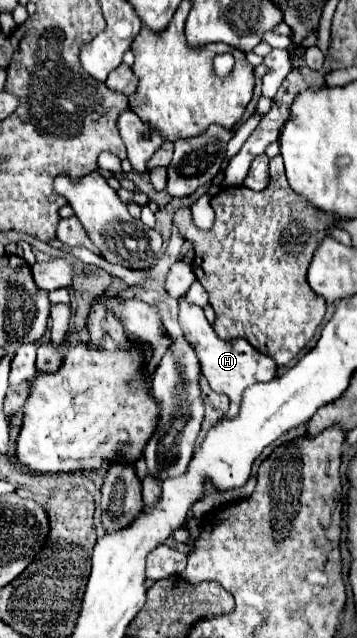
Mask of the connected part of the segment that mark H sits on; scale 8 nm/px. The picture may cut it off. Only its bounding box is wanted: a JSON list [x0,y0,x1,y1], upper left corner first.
[179,296,277,416]

